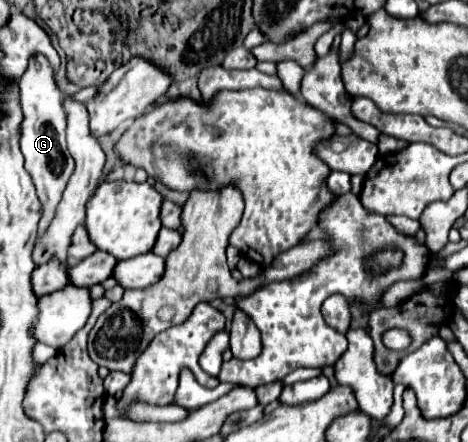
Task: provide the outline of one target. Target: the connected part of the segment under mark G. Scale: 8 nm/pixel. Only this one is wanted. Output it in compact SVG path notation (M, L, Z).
M42 53L30 57L24 75L18 81L24 121L20 125L20 149L26 159L28 173L34 179L40 203L42 203L42 219L38 223L38 239L48 229L56 205L62 199L62 191L74 171L74 159L66 149L66 127L64 127L64 109L62 109L62 93L54 81L54 69Z

